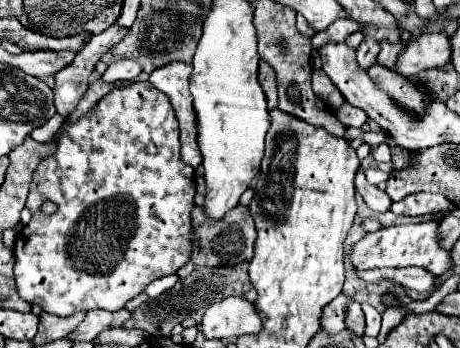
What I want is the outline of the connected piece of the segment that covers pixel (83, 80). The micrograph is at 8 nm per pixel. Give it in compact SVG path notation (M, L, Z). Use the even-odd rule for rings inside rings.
M117 26L107 28L105 32L93 36L83 50L75 56L75 60L59 70L55 74L55 90L53 90L53 104L57 108L57 114L61 116L69 116L75 108L77 102L81 100L81 96L85 94L87 82L89 82L89 74L95 70L97 60L115 44L121 42L121 38L125 36L127 30L121 30Z

